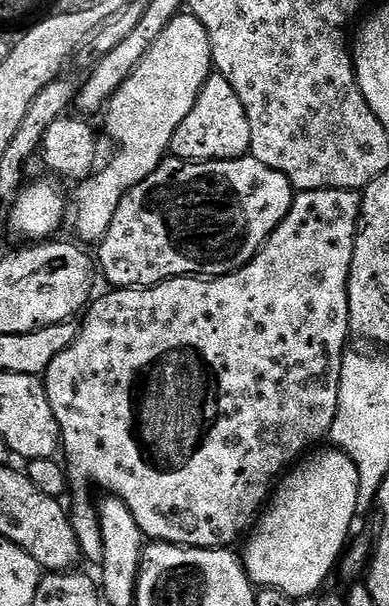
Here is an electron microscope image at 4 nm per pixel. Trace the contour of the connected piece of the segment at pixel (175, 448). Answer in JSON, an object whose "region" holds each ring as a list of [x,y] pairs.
{"region":[[[307,189],[295,196],[288,215],[280,227],[272,231],[262,250],[235,273],[208,278],[174,277],[171,281],[162,281],[148,289],[114,289],[106,291],[110,293],[104,294],[102,298],[99,296],[85,310],[76,339],[68,348],[60,351],[56,359],[52,359],[44,374],[48,403],[52,403],[52,415],[56,415],[56,423],[62,432],[61,448],[64,453],[66,449],[64,465],[68,470],[72,499],[70,522],[85,560],[94,563],[102,560],[100,523],[95,502],[90,499],[90,481],[128,506],[136,515],[143,536],[158,543],[185,545],[192,549],[220,549],[233,546],[233,541],[238,536],[241,538],[255,524],[279,478],[303,454],[327,440],[336,419],[342,358],[347,352],[346,341],[350,337],[348,275],[352,267],[354,237],[358,234],[359,212],[360,197],[355,190]]]}

